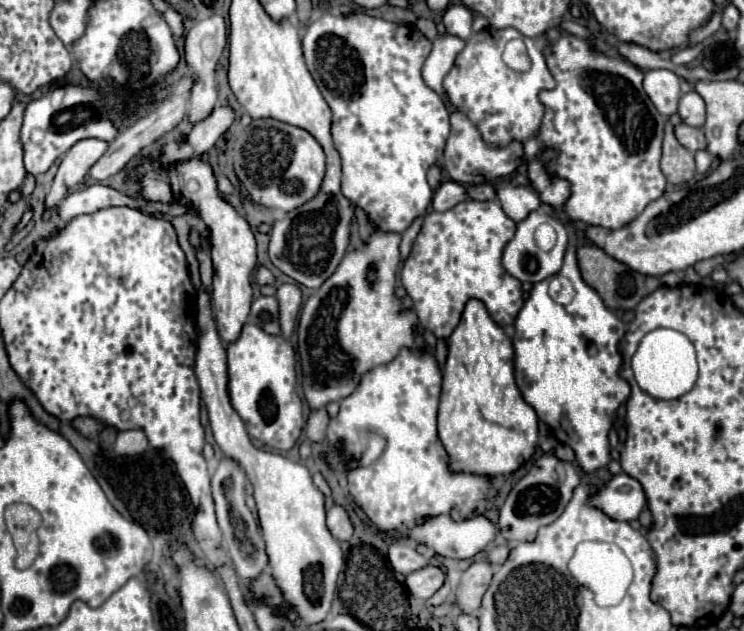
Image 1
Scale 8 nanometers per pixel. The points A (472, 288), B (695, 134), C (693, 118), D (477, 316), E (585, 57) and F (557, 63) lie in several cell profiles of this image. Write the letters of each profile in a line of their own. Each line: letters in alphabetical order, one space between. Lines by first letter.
A
B
C
D
E F

